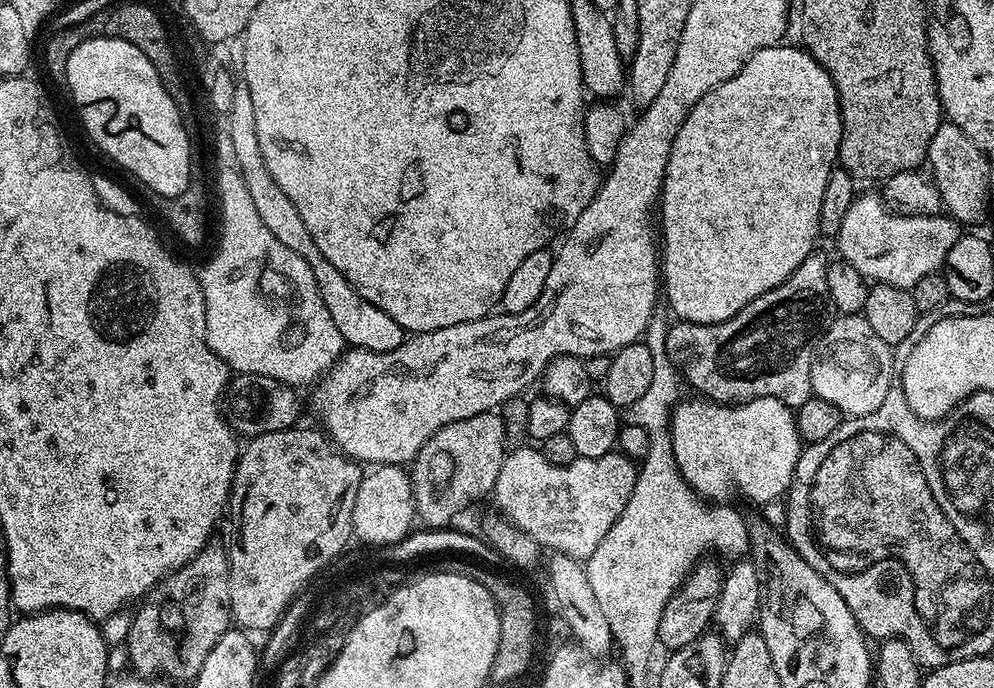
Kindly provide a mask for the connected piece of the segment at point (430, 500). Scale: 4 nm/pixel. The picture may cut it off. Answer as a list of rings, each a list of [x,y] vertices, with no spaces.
[[[499,411],[479,412],[465,420],[450,422],[442,426],[426,443],[420,447],[416,459],[411,461],[412,497],[416,500],[416,514],[429,528],[442,528],[453,523],[452,520],[463,508],[471,506],[475,500],[491,493],[498,482],[498,474],[502,470],[502,462],[506,455],[504,427]]]

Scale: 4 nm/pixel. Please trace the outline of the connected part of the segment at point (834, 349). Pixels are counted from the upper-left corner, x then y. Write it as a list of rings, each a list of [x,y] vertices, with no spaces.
[[[837,315],[812,353],[812,395],[826,398],[826,402],[838,406],[841,414],[848,418],[874,414],[874,410],[882,406],[882,398],[886,398],[886,394],[894,387],[892,360],[893,345],[882,342],[882,338],[870,330],[870,322],[866,322],[863,315]]]

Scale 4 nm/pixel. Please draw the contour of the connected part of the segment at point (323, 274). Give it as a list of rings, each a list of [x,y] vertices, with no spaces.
[[[316,256],[316,260],[312,260],[310,270],[314,270],[314,282],[318,282],[322,306],[326,306],[338,334],[342,334],[348,348],[385,352],[398,350],[398,346],[404,344],[406,339],[404,328],[398,326],[398,322],[394,322],[394,318],[386,314],[386,310],[378,310],[374,302],[366,302],[366,298],[362,298],[362,294],[358,294],[358,290],[354,290],[354,286],[350,286],[350,282],[346,282],[346,278],[342,278],[340,271],[331,262],[326,262],[324,256]]]

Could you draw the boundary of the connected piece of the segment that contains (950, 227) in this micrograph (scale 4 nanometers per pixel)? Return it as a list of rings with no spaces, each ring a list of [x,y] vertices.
[[[868,192],[857,195],[856,201],[846,210],[846,219],[834,244],[840,247],[839,259],[845,260],[870,282],[889,284],[899,288],[912,287],[926,274],[940,272],[944,267],[950,246],[962,234],[959,223],[948,214],[939,216],[901,216],[893,214],[883,195]]]

